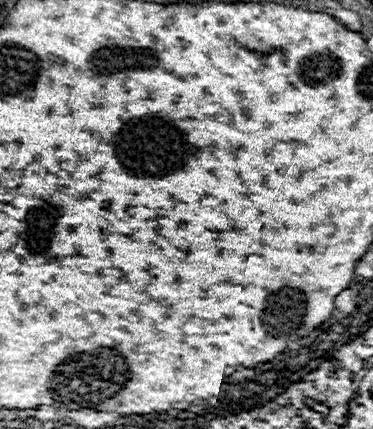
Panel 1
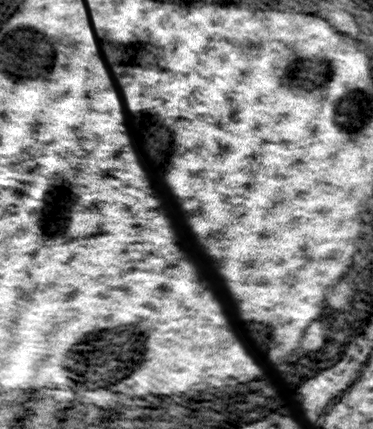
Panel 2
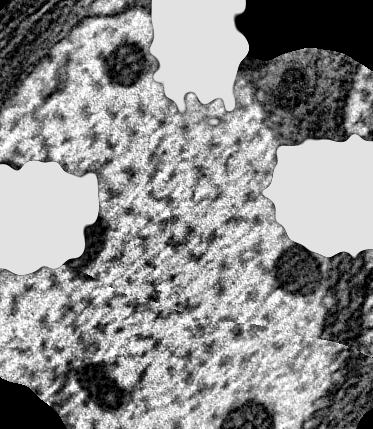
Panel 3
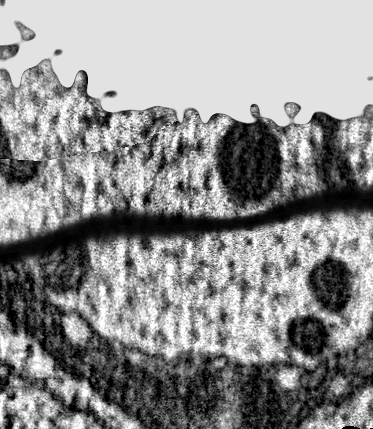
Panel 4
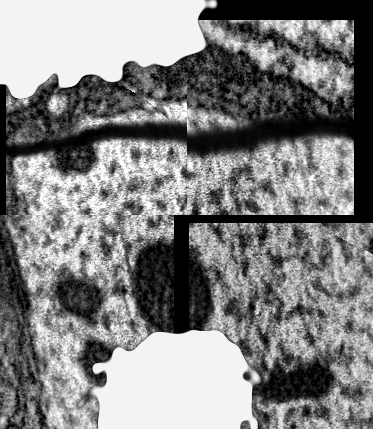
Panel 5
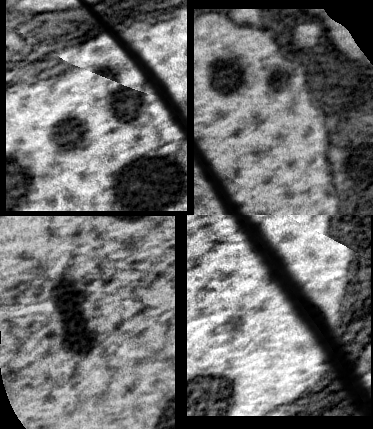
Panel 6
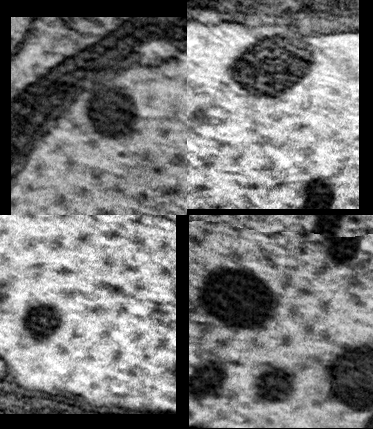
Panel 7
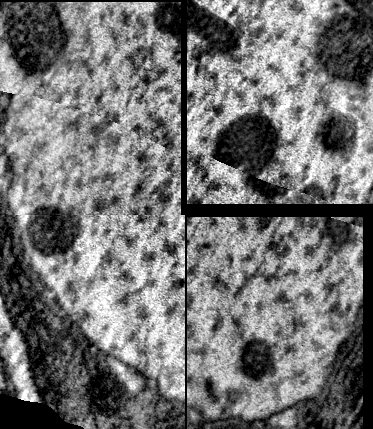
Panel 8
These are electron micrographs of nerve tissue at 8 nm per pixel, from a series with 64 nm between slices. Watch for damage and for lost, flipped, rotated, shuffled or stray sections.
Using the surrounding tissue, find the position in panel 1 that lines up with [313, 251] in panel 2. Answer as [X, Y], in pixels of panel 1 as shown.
[339, 219]

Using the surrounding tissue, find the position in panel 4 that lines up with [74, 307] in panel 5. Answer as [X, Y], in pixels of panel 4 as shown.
[342, 166]

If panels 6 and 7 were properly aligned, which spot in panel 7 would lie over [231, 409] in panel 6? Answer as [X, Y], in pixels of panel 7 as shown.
[242, 47]

